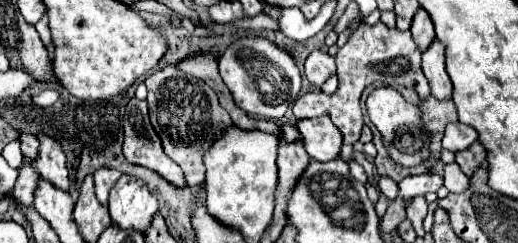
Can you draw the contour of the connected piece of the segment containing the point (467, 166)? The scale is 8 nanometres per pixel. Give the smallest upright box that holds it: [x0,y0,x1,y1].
[455,142,485,176]

